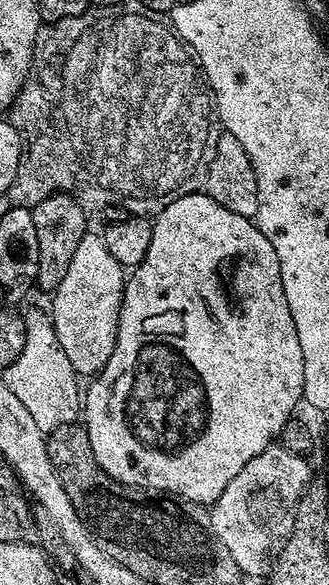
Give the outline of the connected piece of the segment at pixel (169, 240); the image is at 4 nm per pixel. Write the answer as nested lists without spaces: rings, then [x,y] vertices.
[[[201,191],[182,195],[174,199],[166,208],[155,214],[150,235],[150,251],[146,259],[131,270],[124,286],[124,297],[120,300],[120,322],[116,332],[114,355],[106,367],[91,378],[88,391],[82,397],[82,424],[88,430],[90,447],[98,467],[106,471],[118,483],[130,485],[133,489],[147,489],[153,493],[171,495],[184,503],[197,507],[211,506],[226,491],[226,483],[279,438],[282,427],[293,420],[296,404],[301,404],[304,396],[304,360],[302,343],[298,343],[298,331],[294,315],[290,315],[290,303],[286,303],[286,291],[282,287],[282,271],[270,239],[262,235],[255,220],[251,217],[234,215],[226,211],[215,199]]]

